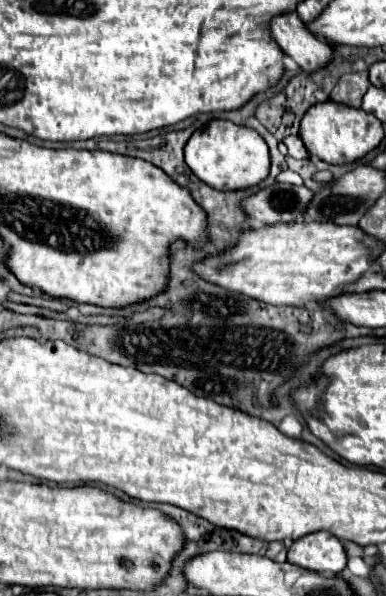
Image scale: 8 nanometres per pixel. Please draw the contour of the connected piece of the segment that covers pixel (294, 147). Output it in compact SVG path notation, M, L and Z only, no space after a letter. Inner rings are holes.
M290 135L290 137L284 139L282 143L288 147L288 155L292 155L294 159L304 159L304 157L308 157L308 151L306 151L306 147L304 147L304 143L302 143L302 139L300 139L298 135Z

